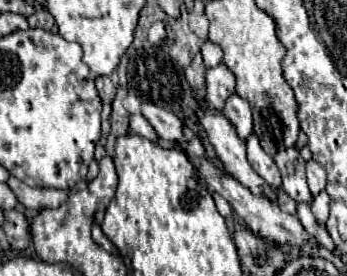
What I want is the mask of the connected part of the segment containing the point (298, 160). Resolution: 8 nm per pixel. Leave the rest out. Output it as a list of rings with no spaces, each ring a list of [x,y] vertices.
[[[289,147],[283,149],[279,153],[275,153],[275,163],[281,171],[283,177],[283,189],[295,199],[295,201],[305,201],[311,203],[311,193],[307,187],[307,179],[305,179],[305,161],[299,155],[297,147]]]

